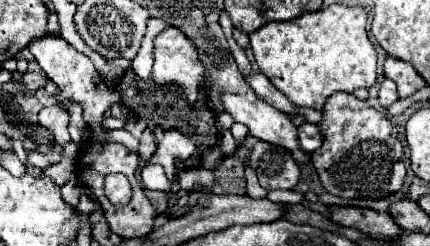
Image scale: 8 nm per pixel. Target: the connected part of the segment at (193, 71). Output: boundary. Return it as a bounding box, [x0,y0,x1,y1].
[153,28,203,100]

